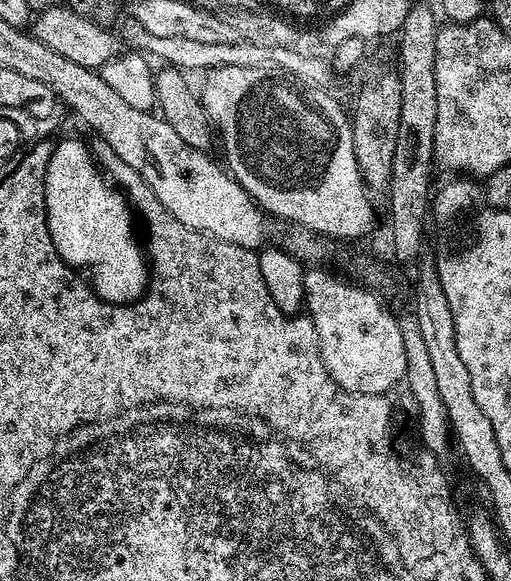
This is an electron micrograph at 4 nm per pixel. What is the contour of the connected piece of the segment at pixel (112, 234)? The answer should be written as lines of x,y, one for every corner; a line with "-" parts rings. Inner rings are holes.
68,138
60,143
57,141
53,145
52,155
46,164
44,203
48,209
48,231
61,260
77,271
89,270
92,273
90,285
104,302
119,306
139,302
148,289
150,263
145,247
136,243
136,234
132,231
134,211
127,197
102,173
90,146
88,150
87,144
76,138

